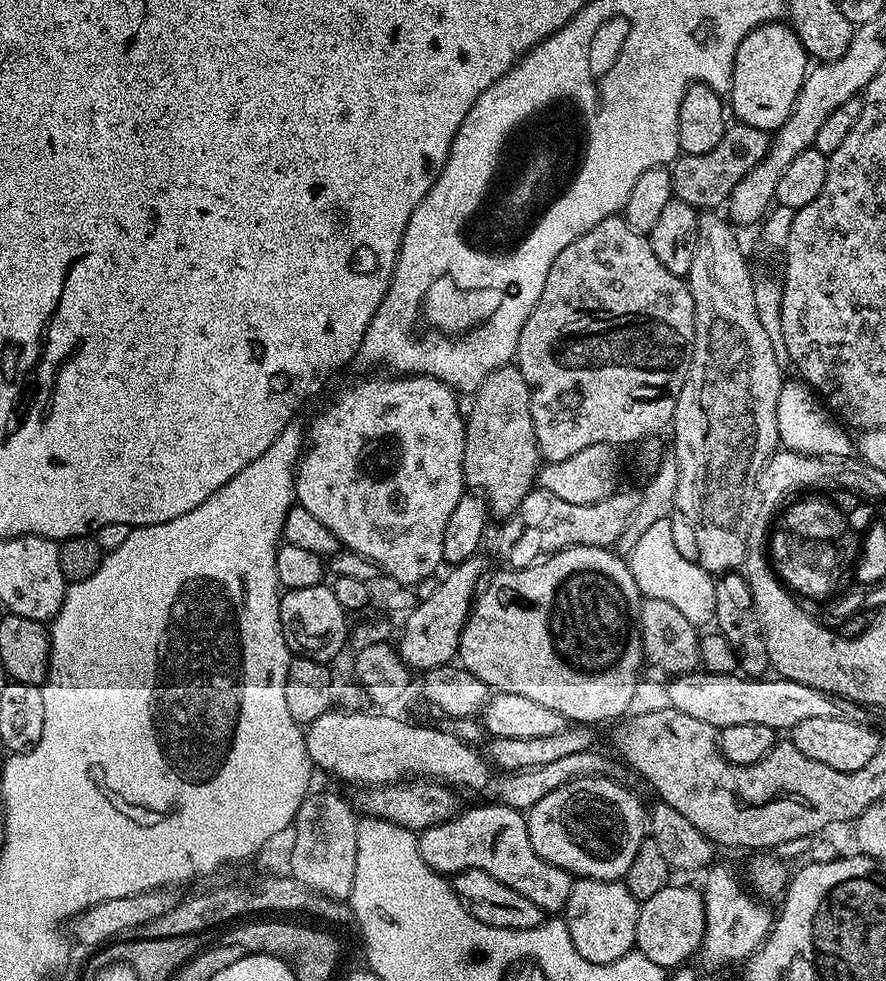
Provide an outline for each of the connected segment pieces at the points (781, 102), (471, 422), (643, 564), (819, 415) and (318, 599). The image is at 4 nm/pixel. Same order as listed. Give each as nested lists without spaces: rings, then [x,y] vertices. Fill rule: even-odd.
[[[773,22],[750,30],[750,34],[746,34],[746,38],[742,38],[742,42],[738,42],[738,50],[734,54],[730,89],[730,97],[732,96],[732,104],[730,100],[731,115],[733,117],[736,115],[735,119],[741,124],[754,126],[769,134],[775,133],[777,128],[784,125],[790,110],[796,104],[798,94],[804,85],[804,77],[808,75],[809,71],[809,54],[799,38],[796,37],[795,30],[787,23]]]
[[[515,363],[504,364],[484,379],[471,400],[472,409],[467,409],[464,421],[465,485],[473,493],[483,496],[493,517],[515,517],[526,494],[537,483],[542,467],[530,414],[532,391]]]
[[[671,519],[654,522],[654,526],[650,526],[650,530],[646,530],[642,538],[638,538],[634,550],[626,556],[630,574],[634,574],[634,582],[638,582],[641,597],[658,602],[670,602],[670,606],[680,611],[691,624],[711,625],[716,614],[716,580],[713,573],[703,568],[691,555],[684,556],[683,550],[676,545],[676,532],[672,529],[672,523]]]
[[[785,379],[780,385],[778,410],[776,411],[780,444],[787,451],[821,458],[848,456],[854,452],[854,440],[852,444],[851,438],[848,437],[849,429],[821,403],[817,393],[809,384],[804,383],[803,379],[795,379]]]
[[[327,583],[306,586],[306,590],[287,590],[280,597],[282,638],[286,638],[288,651],[297,657],[312,659],[327,665],[340,651],[345,651],[348,638],[348,620],[338,598],[334,598]]]

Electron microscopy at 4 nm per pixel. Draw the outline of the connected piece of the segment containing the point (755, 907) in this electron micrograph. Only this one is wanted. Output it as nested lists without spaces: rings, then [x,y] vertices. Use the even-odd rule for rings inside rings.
[[[719,862],[707,869],[702,891],[706,910],[706,930],[702,956],[712,964],[736,964],[747,961],[772,931],[774,916],[763,908],[761,901],[746,887],[745,881],[732,868]]]

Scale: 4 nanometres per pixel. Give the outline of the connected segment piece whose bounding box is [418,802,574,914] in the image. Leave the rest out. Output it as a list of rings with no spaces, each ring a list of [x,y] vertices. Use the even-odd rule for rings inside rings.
[[[495,802],[484,803],[488,804],[461,811],[452,819],[419,833],[420,853],[426,866],[441,874],[455,874],[471,868],[486,870],[490,878],[498,878],[502,886],[518,890],[518,894],[530,898],[530,902],[534,902],[534,906],[538,906],[545,914],[563,913],[574,877],[543,860],[534,846],[530,846],[528,822],[521,809]]]

